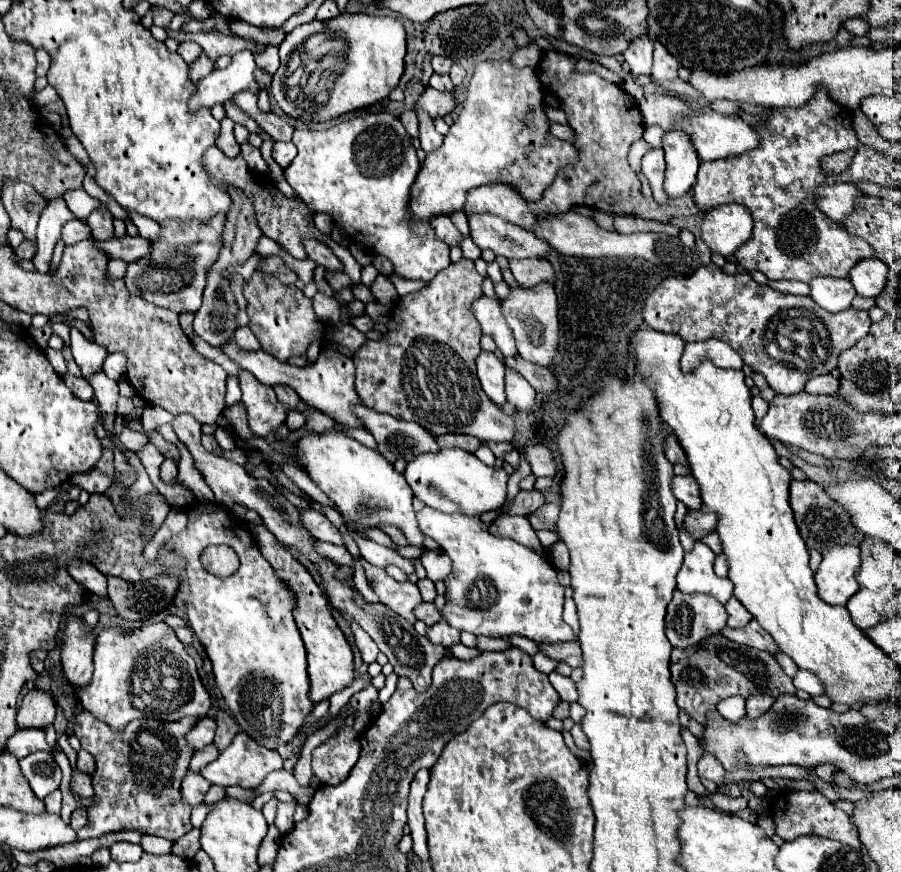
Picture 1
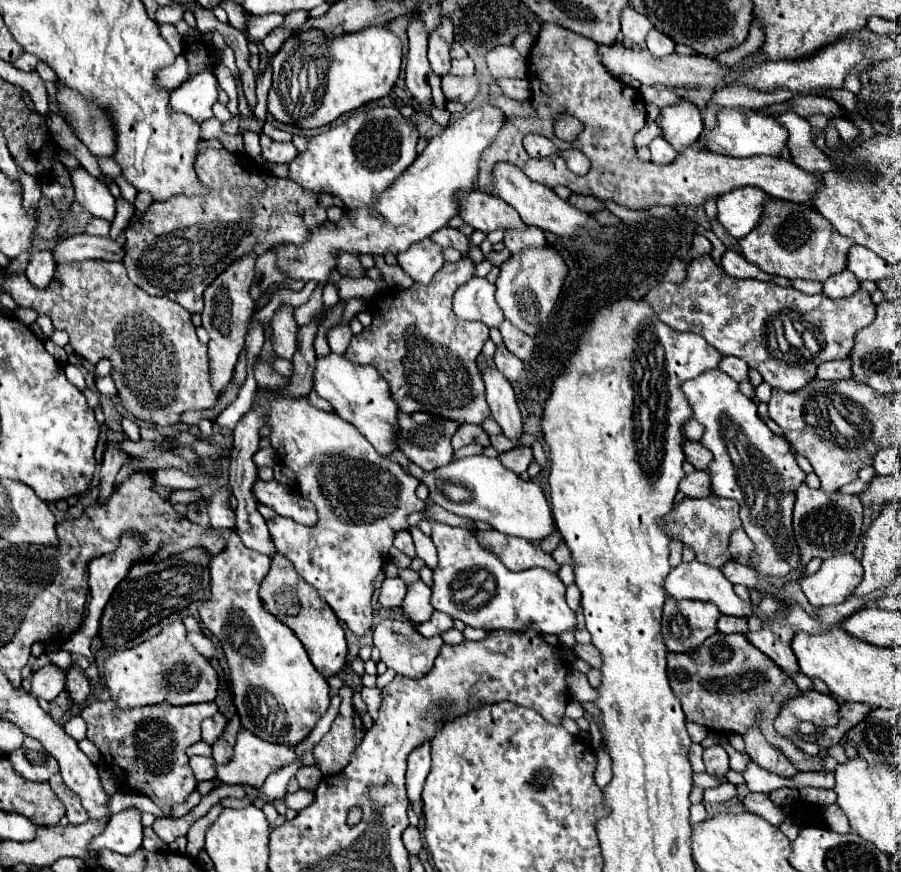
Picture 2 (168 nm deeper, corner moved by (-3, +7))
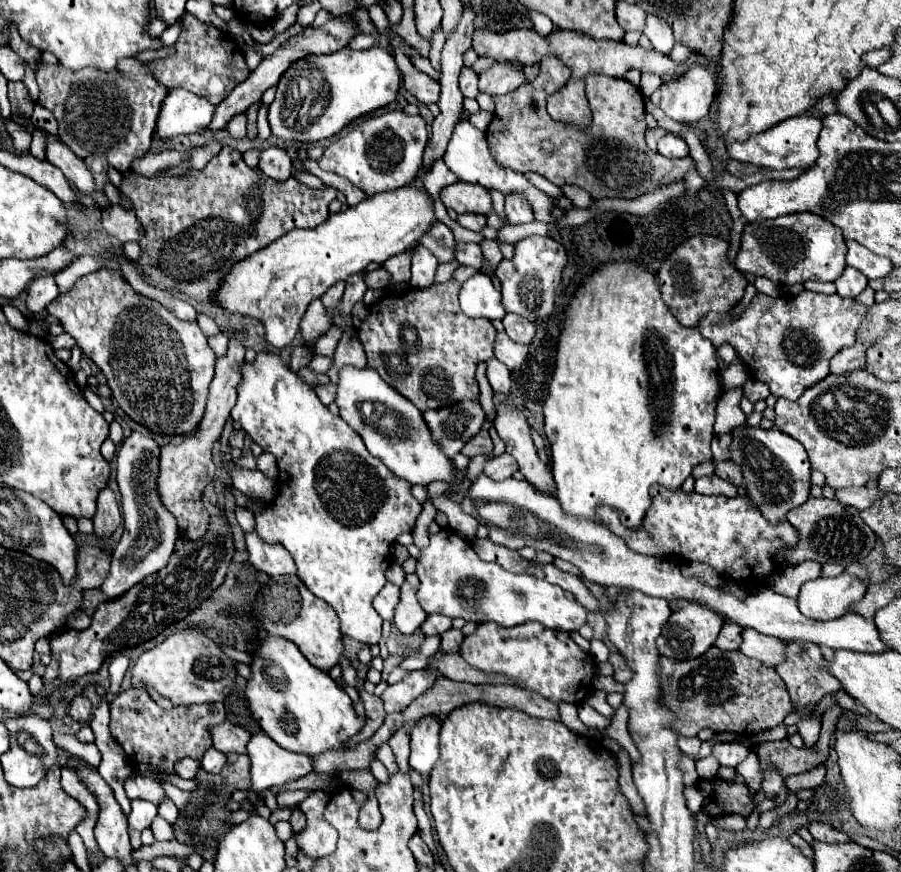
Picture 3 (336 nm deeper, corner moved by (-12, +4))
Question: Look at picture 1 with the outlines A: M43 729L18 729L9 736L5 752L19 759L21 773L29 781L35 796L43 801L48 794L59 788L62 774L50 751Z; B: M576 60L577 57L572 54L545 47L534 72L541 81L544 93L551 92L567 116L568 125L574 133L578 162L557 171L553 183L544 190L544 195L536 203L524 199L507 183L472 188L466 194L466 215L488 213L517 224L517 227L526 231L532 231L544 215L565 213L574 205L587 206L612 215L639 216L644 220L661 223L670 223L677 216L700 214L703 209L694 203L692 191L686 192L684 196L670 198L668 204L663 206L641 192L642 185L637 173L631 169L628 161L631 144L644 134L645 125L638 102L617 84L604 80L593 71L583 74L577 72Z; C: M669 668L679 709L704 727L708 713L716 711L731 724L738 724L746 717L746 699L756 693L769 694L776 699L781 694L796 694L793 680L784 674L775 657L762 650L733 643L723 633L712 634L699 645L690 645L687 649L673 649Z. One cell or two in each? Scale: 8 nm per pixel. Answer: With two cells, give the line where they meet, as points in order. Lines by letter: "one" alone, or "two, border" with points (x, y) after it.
A: two, border (49, 752), (43, 750), (32, 751), (19, 759)
B: one
C: two, border (745, 699), (738, 694), (725, 697), (716, 706), (717, 710)

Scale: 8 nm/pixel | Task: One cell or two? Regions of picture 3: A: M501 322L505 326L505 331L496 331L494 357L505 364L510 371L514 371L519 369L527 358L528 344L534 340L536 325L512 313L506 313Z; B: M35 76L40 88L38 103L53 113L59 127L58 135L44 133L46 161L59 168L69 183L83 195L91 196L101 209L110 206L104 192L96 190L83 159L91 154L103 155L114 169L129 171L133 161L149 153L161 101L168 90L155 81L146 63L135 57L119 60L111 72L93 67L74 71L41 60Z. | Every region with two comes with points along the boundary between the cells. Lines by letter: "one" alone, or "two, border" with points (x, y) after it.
A: two, border (504, 331), (511, 339), (527, 345)
B: two, border (58, 135), (67, 147), (82, 159)

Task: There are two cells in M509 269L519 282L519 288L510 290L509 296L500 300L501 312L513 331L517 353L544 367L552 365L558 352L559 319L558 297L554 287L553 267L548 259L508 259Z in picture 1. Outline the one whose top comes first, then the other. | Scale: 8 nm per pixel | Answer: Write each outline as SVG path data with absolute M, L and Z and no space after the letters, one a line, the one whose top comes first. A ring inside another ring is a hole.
M508 259L509 269L521 287L534 288L540 283L554 283L553 267L548 259Z
M540 283L534 288L521 287L510 290L509 296L500 300L501 312L513 331L517 353L524 358L544 367L552 365L558 352L559 319L558 297L554 283Z

